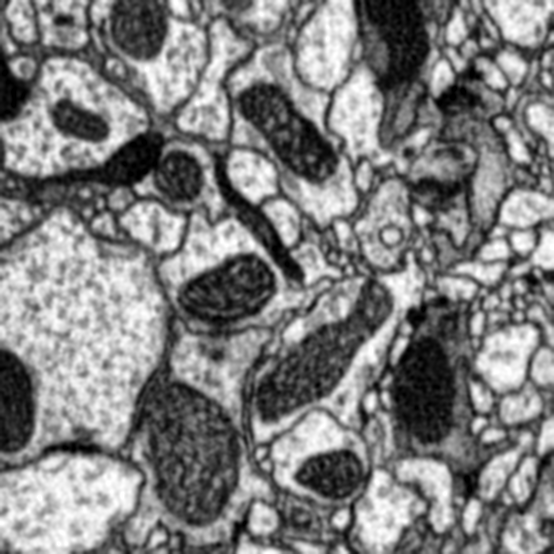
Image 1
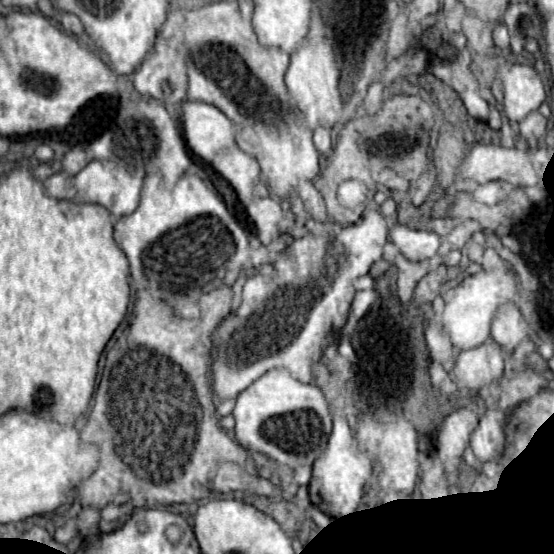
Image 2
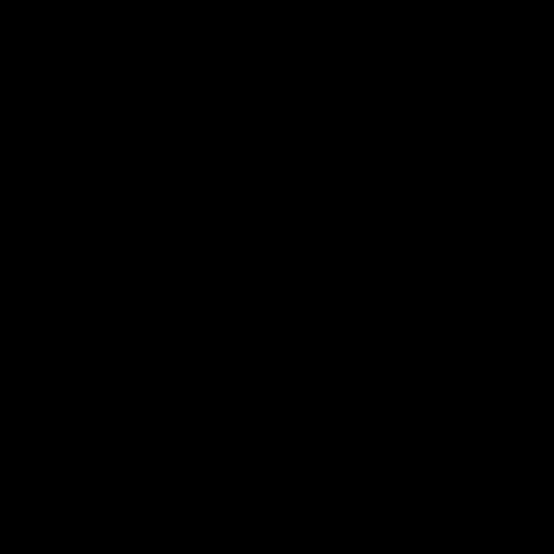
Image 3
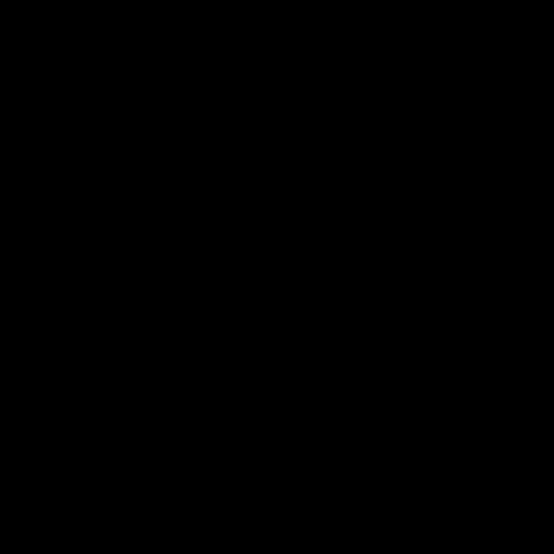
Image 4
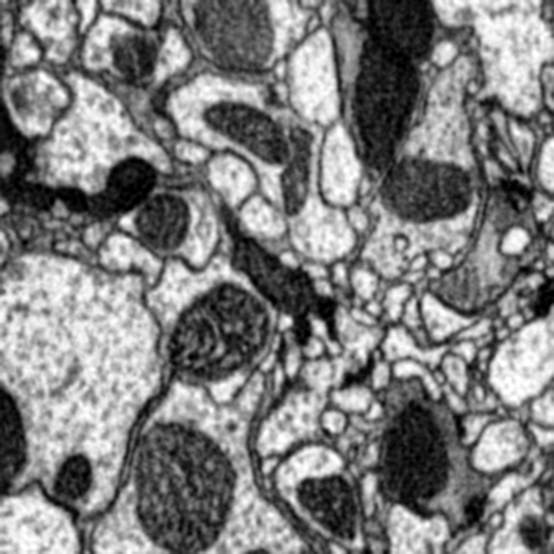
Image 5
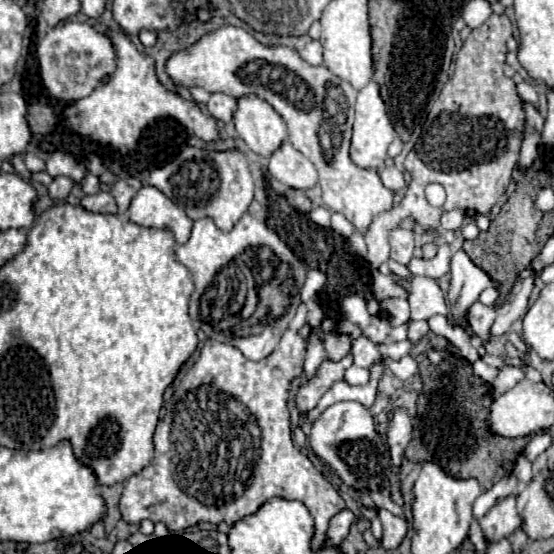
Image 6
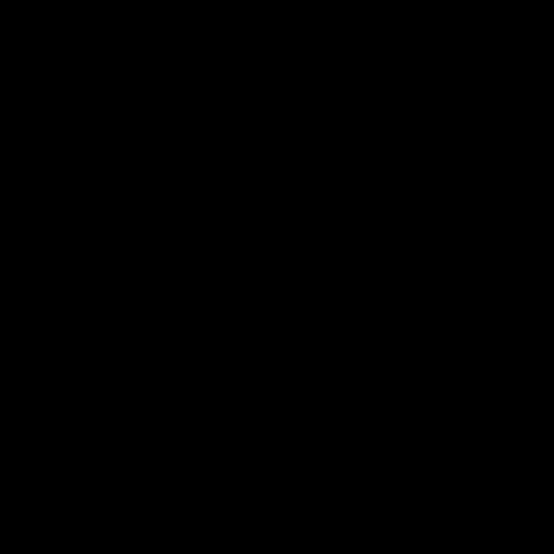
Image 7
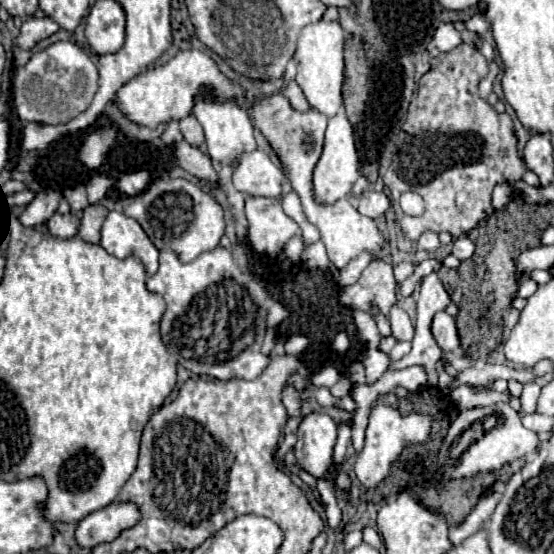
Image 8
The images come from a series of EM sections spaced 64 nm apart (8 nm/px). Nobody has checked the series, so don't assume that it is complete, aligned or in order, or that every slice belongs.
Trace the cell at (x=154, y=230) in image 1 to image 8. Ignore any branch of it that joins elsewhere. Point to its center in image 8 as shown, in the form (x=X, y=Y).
(x=121, y=236)

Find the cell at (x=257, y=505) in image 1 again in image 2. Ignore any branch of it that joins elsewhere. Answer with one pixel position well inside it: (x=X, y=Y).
(x=229, y=478)

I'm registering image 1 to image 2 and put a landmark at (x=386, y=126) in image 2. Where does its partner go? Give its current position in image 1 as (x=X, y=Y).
(x=427, y=171)

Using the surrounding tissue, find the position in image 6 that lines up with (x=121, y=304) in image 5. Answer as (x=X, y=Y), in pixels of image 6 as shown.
(x=154, y=259)

